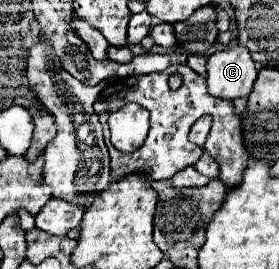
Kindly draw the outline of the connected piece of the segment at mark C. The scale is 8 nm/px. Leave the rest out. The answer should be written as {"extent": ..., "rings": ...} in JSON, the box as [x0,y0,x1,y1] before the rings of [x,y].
{"extent":[207,46,257,100],"rings":[[[245,46],[225,48],[209,56],[207,92],[215,98],[235,100],[249,96],[257,78],[257,66]]]}

